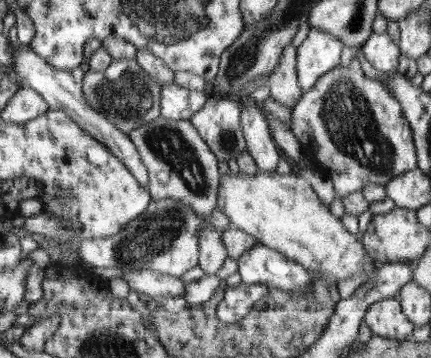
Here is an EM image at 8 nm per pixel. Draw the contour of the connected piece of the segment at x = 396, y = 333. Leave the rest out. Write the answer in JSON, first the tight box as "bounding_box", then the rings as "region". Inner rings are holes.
{"bounding_box":[363,296,412,340],"region":[[[396,296],[372,303],[363,320],[374,336],[382,338],[404,340],[412,331],[412,323],[402,313]]]}

